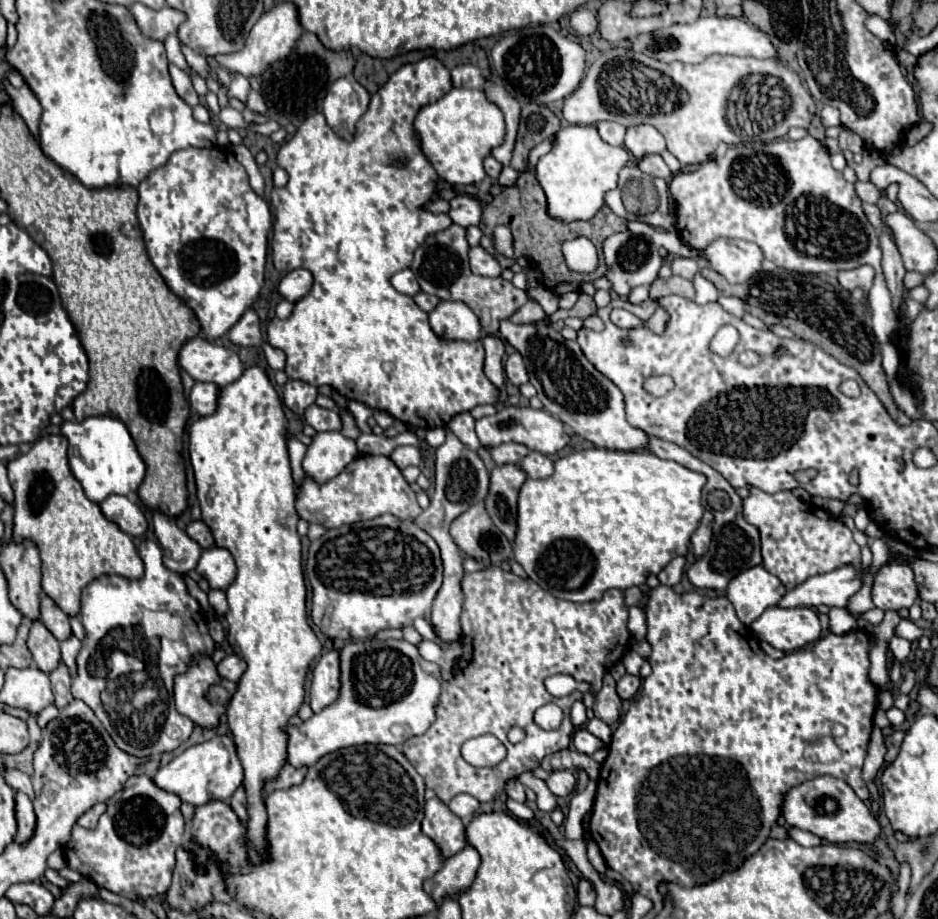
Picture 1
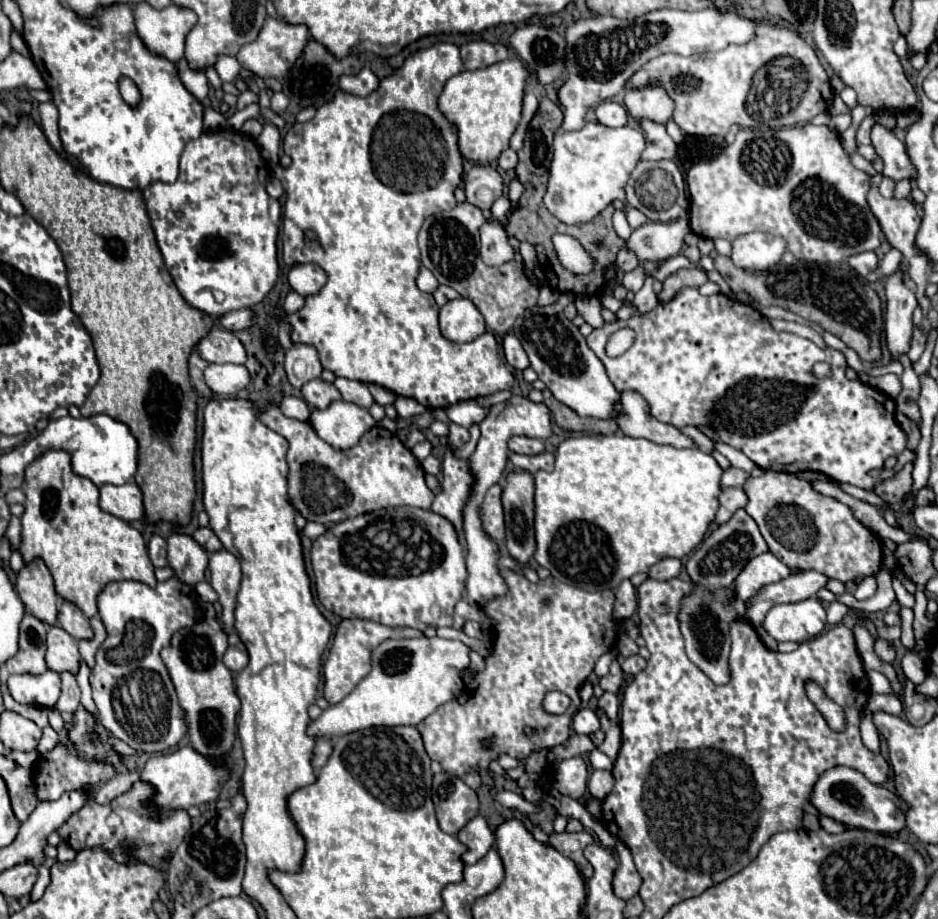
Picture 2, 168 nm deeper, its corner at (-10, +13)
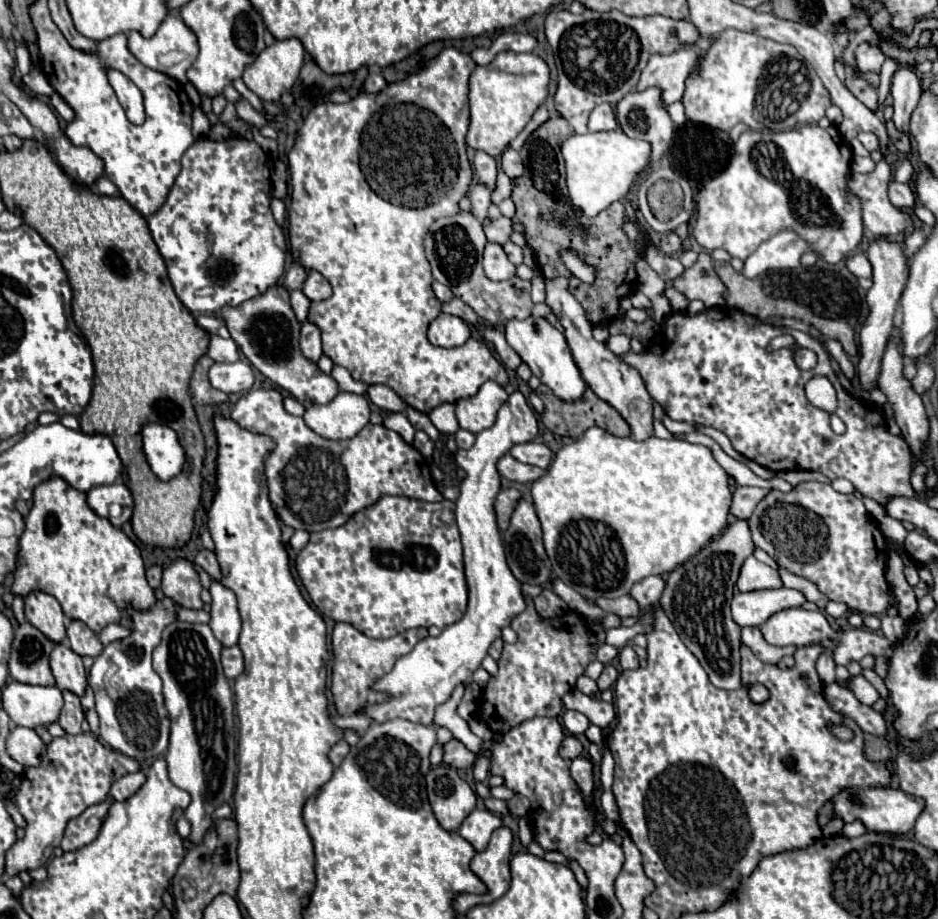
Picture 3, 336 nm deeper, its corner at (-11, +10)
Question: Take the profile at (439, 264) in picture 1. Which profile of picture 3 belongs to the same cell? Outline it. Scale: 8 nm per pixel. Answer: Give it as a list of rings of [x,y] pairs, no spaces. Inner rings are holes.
[[[475,183],[469,189],[471,211],[459,211],[453,217],[441,217],[433,221],[429,233],[425,235],[425,255],[433,271],[433,279],[447,285],[455,297],[463,299],[479,317],[483,317],[493,327],[505,327],[505,321],[527,319],[533,309],[531,301],[531,281],[513,275],[507,281],[491,281],[483,273],[481,251],[485,247],[483,223],[487,219],[487,207],[491,205],[491,191]]]

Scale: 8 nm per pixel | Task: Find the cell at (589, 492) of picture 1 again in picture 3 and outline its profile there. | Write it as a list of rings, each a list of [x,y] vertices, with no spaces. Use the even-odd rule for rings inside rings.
[[[591,427],[587,429],[579,439],[571,441],[569,445],[563,445],[553,463],[547,469],[547,475],[537,479],[531,487],[531,495],[533,495],[533,505],[537,511],[537,517],[541,521],[543,527],[543,543],[545,543],[545,551],[547,557],[551,561],[551,571],[555,577],[559,577],[565,585],[573,587],[579,595],[587,597],[587,599],[599,599],[599,597],[621,597],[627,595],[629,589],[633,587],[635,581],[647,577],[647,575],[663,575],[663,573],[671,573],[675,567],[683,565],[689,557],[693,557],[701,547],[705,547],[711,537],[719,535],[725,525],[727,525],[727,515],[729,515],[729,505],[731,505],[731,491],[729,491],[729,483],[727,483],[727,473],[723,471],[723,467],[713,459],[711,451],[703,445],[693,445],[687,441],[679,441],[679,439],[659,439],[659,437],[649,437],[645,441],[635,441],[631,437],[615,437],[605,429],[599,427]]]

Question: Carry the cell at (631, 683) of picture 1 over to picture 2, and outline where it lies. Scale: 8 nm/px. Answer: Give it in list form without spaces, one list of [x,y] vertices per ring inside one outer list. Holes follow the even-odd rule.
[[[634,654],[634,656],[628,656],[628,658],[624,658],[620,666],[622,666],[624,674],[628,674],[628,676],[634,676],[634,674],[638,674],[640,670],[644,670],[644,666],[646,666],[646,660],[644,660],[640,654]]]

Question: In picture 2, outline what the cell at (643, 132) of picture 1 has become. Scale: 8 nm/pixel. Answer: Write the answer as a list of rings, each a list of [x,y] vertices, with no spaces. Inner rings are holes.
[[[648,84],[642,88],[626,88],[624,104],[634,122],[640,118],[652,118],[652,122],[668,122],[674,112],[674,100],[660,84]]]

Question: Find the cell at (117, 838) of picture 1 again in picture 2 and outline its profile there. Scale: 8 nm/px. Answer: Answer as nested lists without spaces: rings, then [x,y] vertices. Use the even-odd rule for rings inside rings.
[[[136,782],[136,786],[130,792],[114,798],[110,804],[100,806],[98,802],[88,800],[78,812],[74,812],[58,828],[58,834],[74,850],[106,846],[108,852],[118,856],[118,862],[124,862],[128,854],[134,854],[134,856],[138,856],[138,860],[164,870],[166,866],[164,866],[162,858],[164,858],[164,854],[176,850],[176,846],[180,844],[180,838],[184,838],[184,834],[188,832],[190,818],[184,810],[176,810],[176,812],[166,814],[160,822],[154,822],[152,808],[144,806],[150,802],[150,798],[152,798],[152,786],[148,786],[146,782]]]

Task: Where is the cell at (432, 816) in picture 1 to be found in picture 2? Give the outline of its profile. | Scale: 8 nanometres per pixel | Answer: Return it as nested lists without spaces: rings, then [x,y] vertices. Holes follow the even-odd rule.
[[[448,772],[434,774],[432,800],[436,806],[438,824],[446,834],[458,834],[470,818],[478,814],[476,792],[462,782],[462,778]]]

